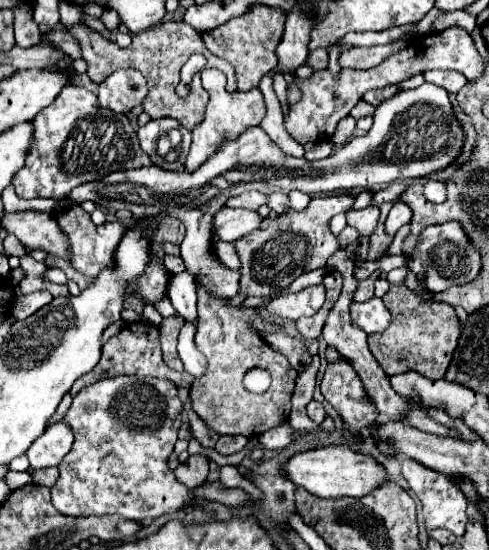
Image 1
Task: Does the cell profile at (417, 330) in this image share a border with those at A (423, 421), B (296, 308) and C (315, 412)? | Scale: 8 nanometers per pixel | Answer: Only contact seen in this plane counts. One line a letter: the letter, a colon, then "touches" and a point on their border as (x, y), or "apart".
A: apart
B: apart
C: apart

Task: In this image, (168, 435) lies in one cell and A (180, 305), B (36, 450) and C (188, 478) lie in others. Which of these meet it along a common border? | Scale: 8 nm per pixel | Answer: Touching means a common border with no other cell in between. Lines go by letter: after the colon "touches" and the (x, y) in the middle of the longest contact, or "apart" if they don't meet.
A: apart
B: touches (73, 440)
C: touches (181, 482)

